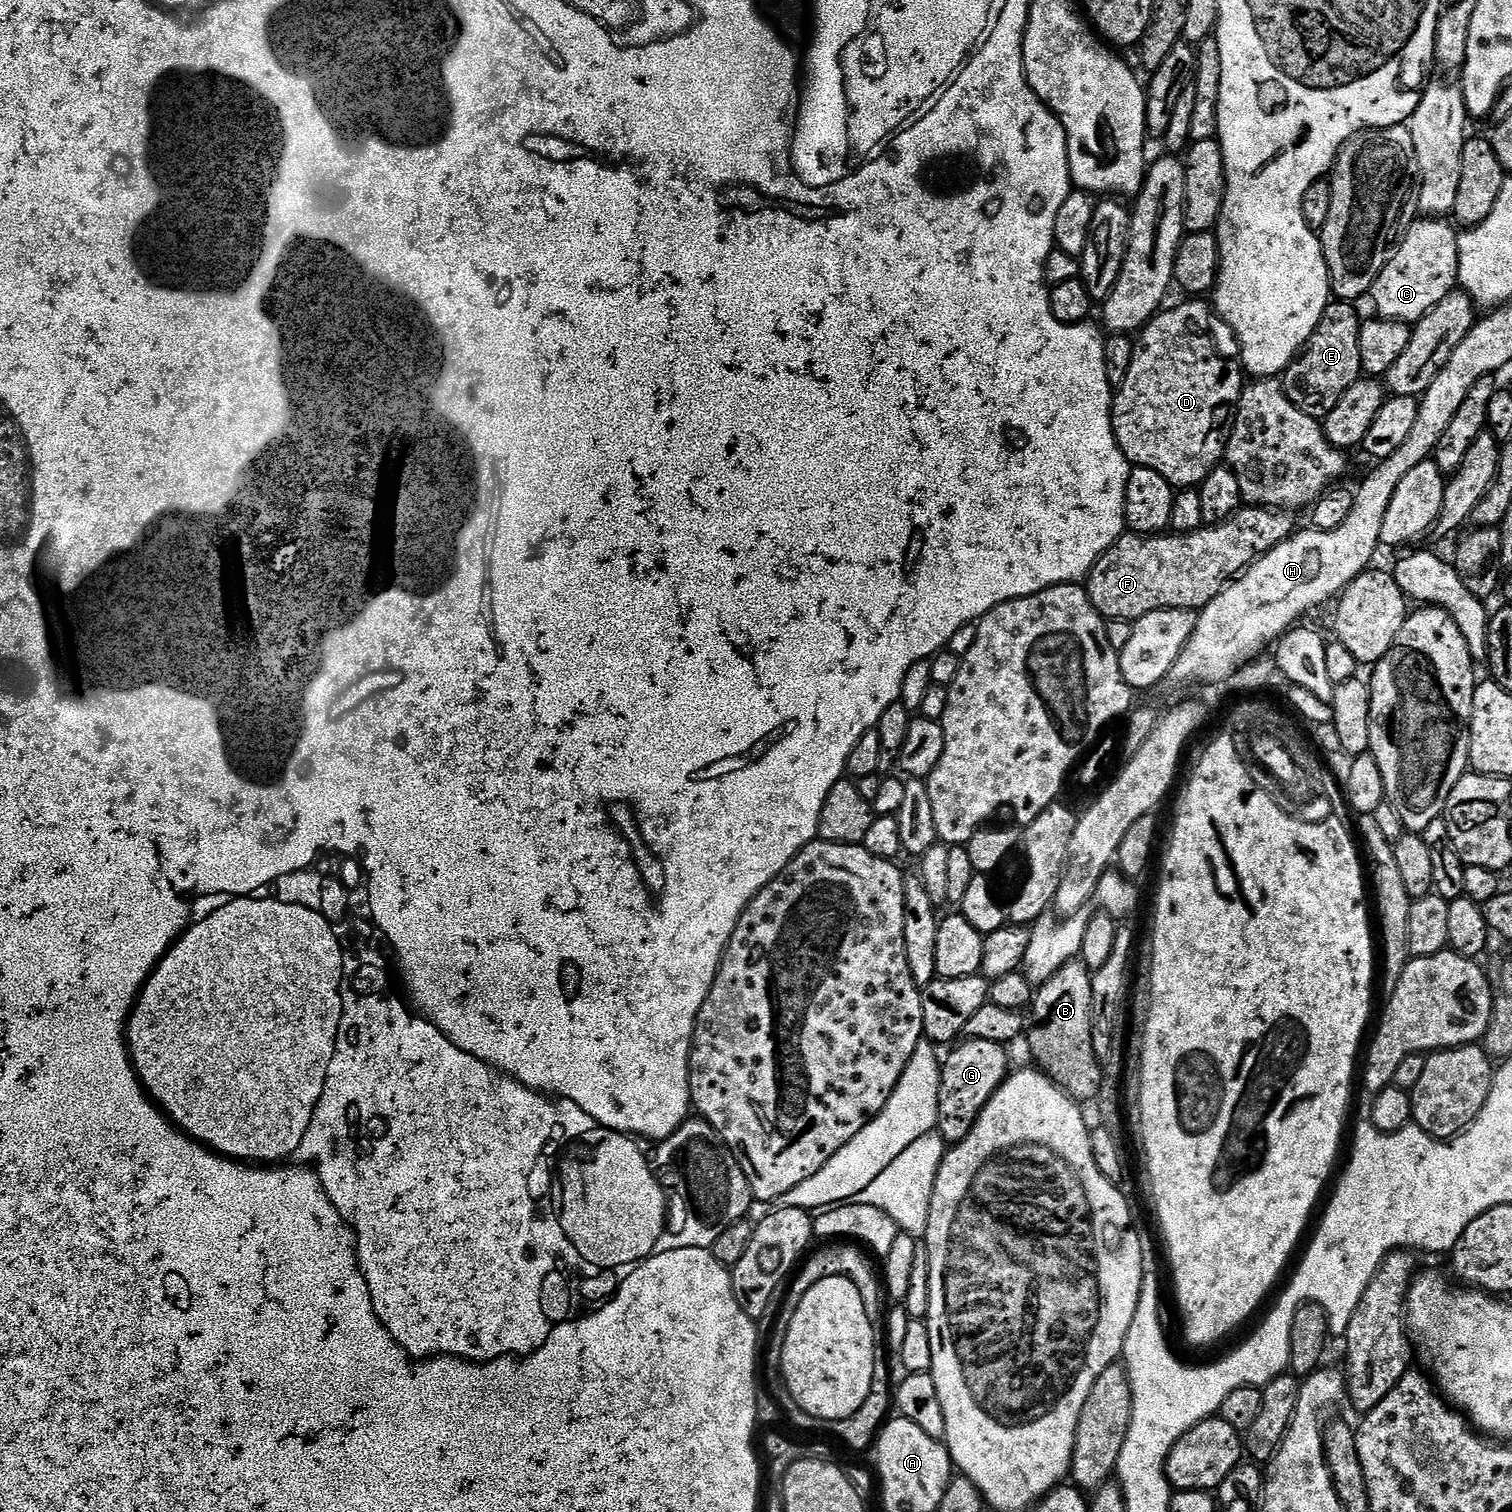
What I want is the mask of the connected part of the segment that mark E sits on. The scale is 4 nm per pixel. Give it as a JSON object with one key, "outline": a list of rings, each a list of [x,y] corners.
{"outline":[[[1329,302],[1314,334],[1304,343],[1300,355],[1282,373],[1284,393],[1288,395],[1290,402],[1294,402],[1294,406],[1298,406],[1298,410],[1302,410],[1306,414],[1317,418],[1328,416],[1330,410],[1334,410],[1334,406],[1338,406],[1342,394],[1346,394],[1346,390],[1350,390],[1350,386],[1354,386],[1354,382],[1361,379],[1358,338],[1360,337],[1362,316],[1359,316],[1352,308],[1355,307],[1348,302]]]}

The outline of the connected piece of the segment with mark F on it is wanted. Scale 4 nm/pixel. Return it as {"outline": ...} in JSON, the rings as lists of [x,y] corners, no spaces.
{"outline":[[[1242,506],[1226,522],[1179,534],[1125,534],[1088,573],[1090,602],[1105,621],[1137,621],[1159,608],[1204,608],[1244,569],[1294,532],[1291,511]]]}

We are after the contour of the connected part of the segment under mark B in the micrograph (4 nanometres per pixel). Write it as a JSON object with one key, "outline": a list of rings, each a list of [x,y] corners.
{"outline":[[[1077,958],[1066,962],[1046,983],[1039,985],[1032,997],[1030,1027],[1026,1032],[1028,1048],[1032,1051],[1033,1058],[1036,1059],[1035,1067],[1077,1102],[1095,1101],[1106,1073],[1101,1060],[1095,1054],[1092,1037],[1092,974],[1093,972],[1086,967],[1084,961]]]}

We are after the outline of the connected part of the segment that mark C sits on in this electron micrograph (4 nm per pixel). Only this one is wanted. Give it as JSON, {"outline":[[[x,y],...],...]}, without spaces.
{"outline":[[[1419,218],[1403,229],[1392,257],[1372,283],[1370,301],[1385,320],[1415,322],[1457,287],[1458,232],[1444,218]]]}

